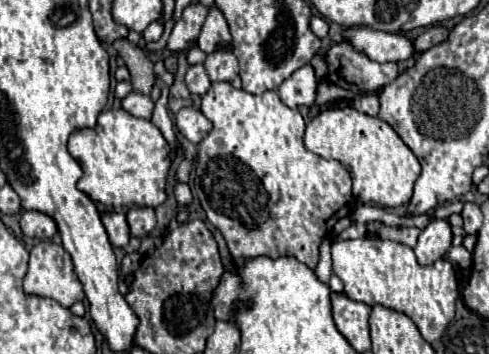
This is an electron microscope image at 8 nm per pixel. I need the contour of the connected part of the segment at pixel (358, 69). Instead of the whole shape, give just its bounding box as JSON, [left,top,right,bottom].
[325,42,399,116]

